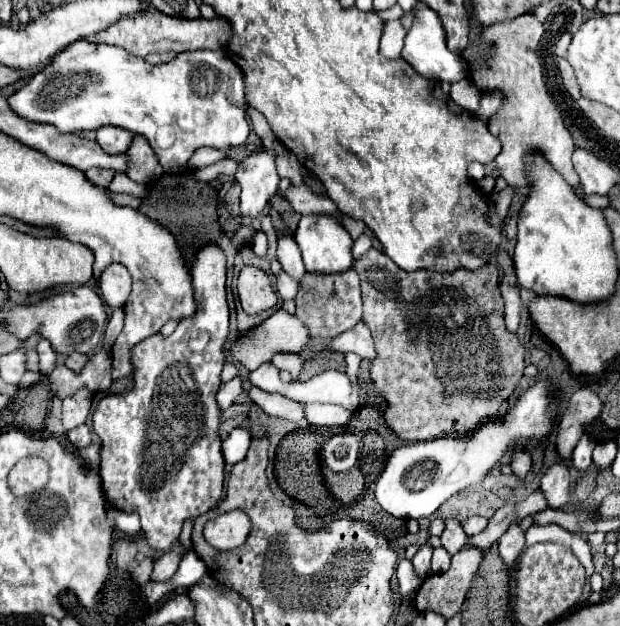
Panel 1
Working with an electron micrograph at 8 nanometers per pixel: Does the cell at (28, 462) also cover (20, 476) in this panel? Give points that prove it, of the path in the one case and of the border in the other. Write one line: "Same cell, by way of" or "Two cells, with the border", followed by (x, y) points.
Same cell, by way of (24, 469)

